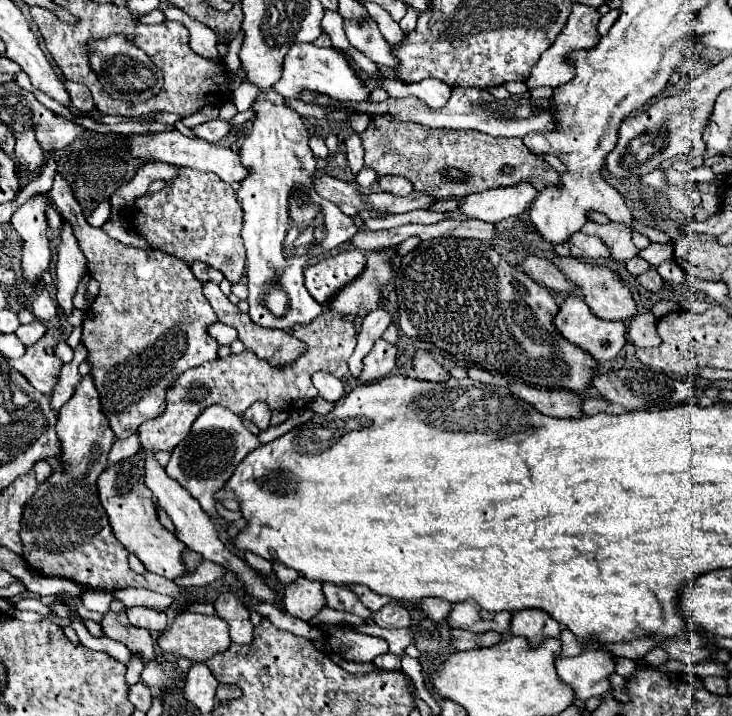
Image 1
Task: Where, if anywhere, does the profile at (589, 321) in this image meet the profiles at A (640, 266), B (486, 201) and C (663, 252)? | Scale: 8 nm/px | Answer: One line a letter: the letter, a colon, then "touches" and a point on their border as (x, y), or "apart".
A: apart
B: apart
C: apart

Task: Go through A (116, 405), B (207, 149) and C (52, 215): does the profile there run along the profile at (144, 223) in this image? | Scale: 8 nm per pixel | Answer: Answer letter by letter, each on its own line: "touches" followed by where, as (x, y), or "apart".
A: touches (171, 254)
B: touches (209, 172)
C: apart

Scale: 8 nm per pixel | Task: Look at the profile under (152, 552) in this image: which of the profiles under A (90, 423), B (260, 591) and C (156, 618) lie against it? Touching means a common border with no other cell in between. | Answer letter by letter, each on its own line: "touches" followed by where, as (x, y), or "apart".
A: touches (106, 513)
B: touches (143, 479)
C: apart

